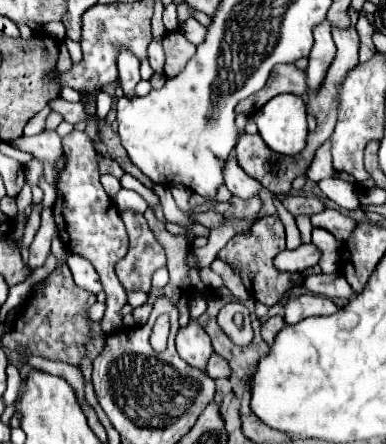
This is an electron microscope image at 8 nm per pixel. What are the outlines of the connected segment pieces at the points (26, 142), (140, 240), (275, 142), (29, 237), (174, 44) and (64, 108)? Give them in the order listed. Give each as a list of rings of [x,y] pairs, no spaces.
[[[45,129],[43,133],[35,135],[35,137],[17,137],[7,141],[11,147],[21,149],[25,153],[31,153],[35,159],[39,159],[43,163],[44,177],[47,177],[49,184],[56,189],[58,172],[55,169],[57,159],[61,157],[59,153],[59,135],[55,131]]]
[[[127,229],[129,235],[129,251],[127,255],[117,263],[117,277],[121,281],[121,285],[127,291],[149,291],[151,289],[151,277],[157,269],[165,267],[165,251],[163,247],[157,243],[155,235],[151,233],[151,229]]]
[[[279,95],[255,113],[259,135],[269,149],[281,155],[299,155],[305,149],[305,103],[297,95]]]
[[[32,204],[32,212],[26,223],[23,238],[21,239],[20,247],[29,247],[32,243],[35,234],[40,227],[40,215],[43,210],[42,204]]]
[[[171,31],[163,37],[163,49],[165,49],[165,75],[175,77],[195,55],[197,47],[189,43],[181,31]]]
[[[59,97],[59,99],[53,99],[49,103],[49,107],[53,111],[61,113],[63,119],[69,121],[69,123],[79,123],[79,121],[85,121],[87,119],[87,111],[85,111],[85,105],[83,103],[67,103],[67,101],[63,101]]]

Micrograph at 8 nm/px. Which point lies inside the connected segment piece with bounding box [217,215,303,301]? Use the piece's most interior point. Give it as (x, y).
(252, 257)

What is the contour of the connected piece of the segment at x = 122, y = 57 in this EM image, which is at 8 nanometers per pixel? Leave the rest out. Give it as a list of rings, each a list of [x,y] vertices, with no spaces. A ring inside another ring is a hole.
[[[121,51],[119,53],[119,83],[125,91],[127,99],[135,99],[135,85],[141,81],[139,77],[139,61],[133,59],[135,55],[131,55],[129,51]]]

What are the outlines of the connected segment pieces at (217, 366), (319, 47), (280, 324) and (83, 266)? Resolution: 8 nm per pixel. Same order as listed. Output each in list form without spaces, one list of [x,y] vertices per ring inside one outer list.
[[[213,353],[213,355],[211,355],[211,363],[207,365],[207,373],[209,373],[213,379],[217,379],[217,377],[229,377],[229,375],[231,375],[231,367],[229,367],[229,363],[227,363],[221,355]]]
[[[321,21],[315,31],[315,45],[311,49],[309,55],[309,67],[307,67],[307,81],[309,81],[309,93],[317,91],[319,85],[323,83],[323,77],[327,73],[327,67],[331,65],[333,57],[335,57],[335,43],[331,37],[331,25],[329,21]]]
[[[271,317],[271,319],[267,319],[267,321],[263,323],[263,327],[261,327],[261,335],[263,335],[263,339],[271,345],[271,343],[275,341],[277,333],[279,333],[285,325],[287,325],[287,323],[285,323],[283,317]]]
[[[69,253],[67,265],[69,265],[71,273],[73,273],[73,281],[75,281],[81,289],[85,289],[85,291],[89,291],[89,293],[95,293],[95,295],[97,295],[99,291],[103,291],[101,281],[99,281],[99,277],[95,275],[91,263],[87,263],[85,259],[79,259],[77,255],[71,255],[71,253]]]

